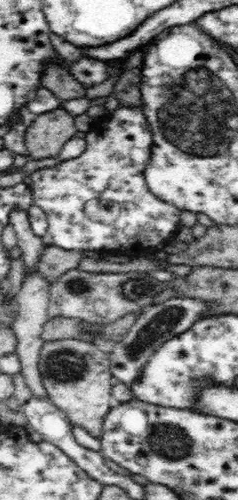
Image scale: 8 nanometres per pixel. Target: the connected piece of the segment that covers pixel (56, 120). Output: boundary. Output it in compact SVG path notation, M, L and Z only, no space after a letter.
M62 107L40 114L26 130L28 156L34 160L57 158L67 140L78 132L74 119Z

